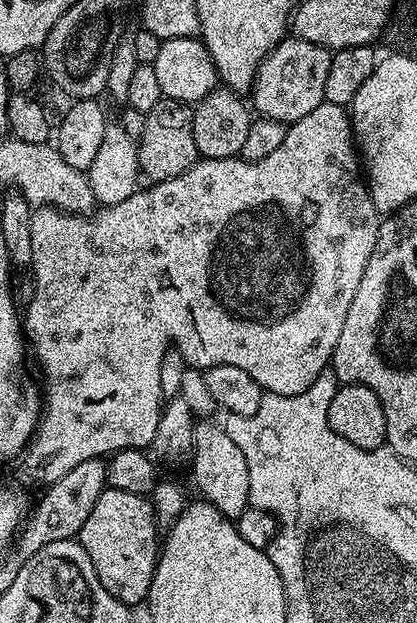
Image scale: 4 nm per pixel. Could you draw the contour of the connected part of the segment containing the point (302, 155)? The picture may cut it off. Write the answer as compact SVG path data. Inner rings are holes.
M323 103L323 104L322 104L322 105L320 105L320 106L319 106L319 107L315 107L315 111L311 111L311 115L303 115L303 119L299 119L299 120L298 120L298 121L294 121L294 122L292 122L292 124L290 124L290 125L289 125L289 126L288 126L288 128L286 128L286 131L285 131L285 138L284 138L284 139L283 139L283 143L279 143L279 148L277 148L277 149L276 149L276 151L271 151L271 155L267 155L267 159L259 159L259 160L258 160L258 161L243 161L243 160L241 160L241 158L240 158L240 156L235 156L235 157L228 157L228 158L227 158L227 159L211 159L211 158L210 158L210 157L206 157L206 158L204 158L204 159L199 159L199 160L198 160L198 161L196 161L196 162L195 162L195 164L194 164L194 165L192 165L192 167L190 167L190 169L188 169L188 171L187 171L187 172L186 172L186 173L184 173L184 174L183 174L183 175L179 175L179 176L178 176L178 177L176 177L176 178L175 178L175 179L167 179L167 180L166 180L166 181L158 181L158 182L156 182L156 183L153 183L153 184L150 184L150 185L149 185L149 186L148 186L148 187L149 187L149 188L150 188L150 189L144 189L144 187L141 187L141 188L138 188L138 189L137 189L137 191L136 191L136 192L135 192L135 193L133 193L133 194L131 194L131 195L130 195L130 197L129 197L129 198L127 198L127 199L124 199L124 200L123 200L123 201L122 201L122 202L121 202L121 203L115 203L115 204L114 204L114 205L107 205L107 206L104 206L104 207L101 207L101 208L98 208L98 209L97 209L97 210L96 210L96 212L94 212L94 213L93 213L93 214L92 214L92 215L82 215L82 214L80 214L80 213L70 213L70 212L65 212L65 211L64 211L64 210L62 210L62 209L59 209L59 208L54 208L54 207L53 207L53 206L51 206L51 205L43 205L43 206L40 206L40 207L37 207L37 208L34 208L34 209L33 209L33 214L32 214L32 215L31 215L31 259L32 259L32 260L33 260L33 263L32 263L32 266L31 266L31 272L33 272L33 294L31 294L31 295L30 295L30 297L29 297L29 306L27 306L27 307L26 307L26 309L25 309L25 306L24 306L24 309L23 309L23 333L24 333L24 336L25 336L25 337L26 337L26 338L27 338L27 341L28 341L28 344L29 344L29 345L30 345L30 346L31 346L31 349L39 349L39 356L37 356L37 357L43 357L43 363L42 363L42 365L40 365L40 366L39 366L39 367L47 367L47 371L39 371L39 373L40 373L40 376L41 376L41 377L42 377L42 378L43 378L43 382L45 382L45 389L44 389L44 385L43 385L43 412L44 412L44 413L46 413L46 414L47 414L47 423L42 423L42 422L41 422L41 421L38 421L38 423L37 423L37 431L36 431L36 433L34 433L34 434L33 434L33 436L32 436L32 438L31 438L31 440L32 440L32 441L34 441L34 443L36 443L36 444L37 444L37 445L39 445L39 443L45 443L45 445L47 445L47 443L49 443L49 441L51 441L51 445L59 445L59 435L67 435L67 427L73 427L73 429L71 429L71 435L73 435L73 437L71 437L71 439L73 439L73 443L75 443L75 439L77 439L77 437L81 437L81 435L83 435L83 437L85 437L85 439L87 439L87 441L89 441L89 443L95 443L95 445L71 445L71 455L35 455L35 453L33 453L33 449L32 449L32 448L31 448L31 453L24 453L24 454L23 454L23 463L25 463L25 469L26 469L26 471L27 471L27 472L29 472L29 477L30 477L30 479L31 479L31 480L33 480L33 481L42 481L42 483L43 483L43 484L42 484L42 486L45 486L45 487L48 487L48 486L50 486L50 485L53 485L53 484L54 484L54 483L56 483L56 481L57 481L57 480L59 480L59 479L62 479L62 478L63 478L63 475L66 475L66 473L67 473L67 471L72 471L72 470L74 470L74 468L75 468L75 467L78 467L78 466L79 466L79 463L84 463L84 462L86 462L86 461L87 461L87 460L93 460L93 459L95 459L95 458L102 458L102 459L105 459L105 458L108 458L108 457L109 457L109 456L110 456L110 455L112 455L112 454L115 454L115 453L118 453L118 451L119 451L119 450L120 450L120 449L139 449L139 450L142 450L142 451L145 451L145 450L148 450L148 449L149 449L149 448L150 448L150 446L152 446L152 443L153 443L153 440L154 440L154 439L155 439L155 433L156 433L156 431L157 431L157 430L158 430L158 426L159 426L159 421L160 421L160 417L161 417L161 412L162 412L162 408L163 408L163 396L162 396L162 394L161 394L161 385L160 385L160 383L159 383L159 369L160 369L160 367L161 367L161 366L162 366L162 362L163 362L163 357L164 357L164 353L165 353L165 351L166 351L166 350L167 350L167 349L169 349L169 348L170 348L170 346L172 346L172 348L174 348L174 349L178 349L178 351L180 351L180 352L181 352L181 353L182 353L182 355L183 355L183 359L184 359L184 360L185 360L185 362L186 362L186 364L187 364L187 365L188 365L188 366L189 366L189 367L196 367L196 368L198 368L198 369L200 369L200 370L202 370L202 371L204 371L204 370L207 370L207 369L210 369L210 368L211 368L211 367L215 367L215 366L216 366L216 365L230 365L230 366L231 366L231 367L253 367L253 365L255 365L255 363L257 363L257 349L330 349L330 351L331 351L331 352L334 352L334 351L335 351L335 347L336 347L336 346L337 346L337 344L338 344L338 343L339 343L339 335L343 335L343 322L344 322L344 321L345 321L345 320L346 320L346 319L347 319L347 307L351 307L351 299L355 299L355 291L359 291L359 283L363 283L363 273L364 273L364 272L365 272L365 271L367 271L367 263L368 263L368 262L369 262L369 260L370 260L370 259L371 259L371 255L372 255L372 254L373 254L373 252L374 252L374 251L375 251L375 243L376 243L376 242L377 242L377 236L378 236L378 235L379 235L379 227L380 227L380 226L381 226L381 223L382 223L382 218L381 218L381 217L380 217L380 216L379 216L379 214L378 214L378 212L377 212L377 208L376 208L376 207L375 207L375 203L374 203L374 202L373 202L373 200L372 200L372 199L371 199L371 195L370 195L370 194L369 194L369 187L368 187L368 184L367 184L367 182L366 182L366 180L365 180L365 178L364 178L364 176L363 176L363 166L362 166L362 164L361 164L361 162L360 162L360 160L359 160L359 153L358 153L358 150L357 150L357 149L356 149L356 148L355 148L355 138L354 138L354 136L353 136L353 126L352 126L352 124L351 124L351 117L350 117L350 114L349 114L349 113L348 113L348 112L347 112L347 109L346 109L346 106L344 106L344 105L331 105L331 104L328 104L328 103Z

